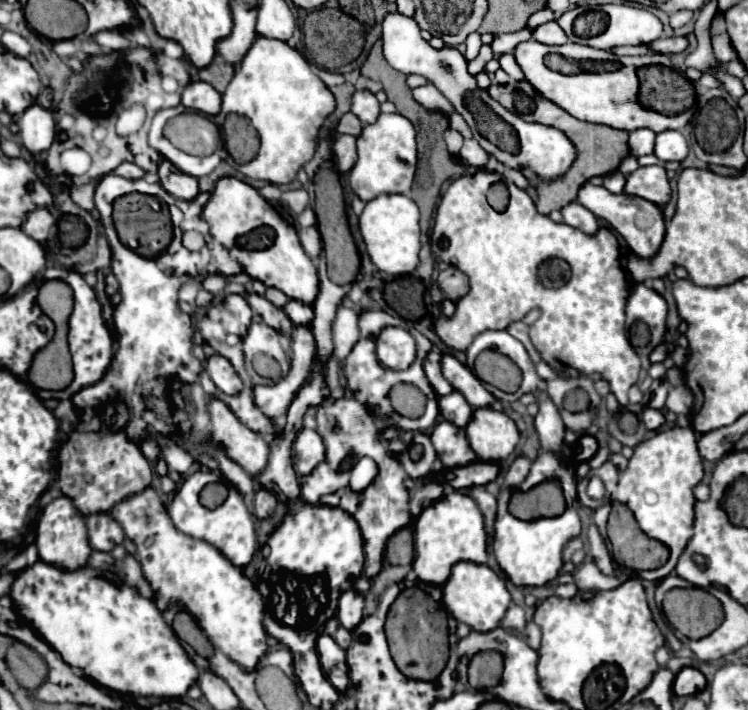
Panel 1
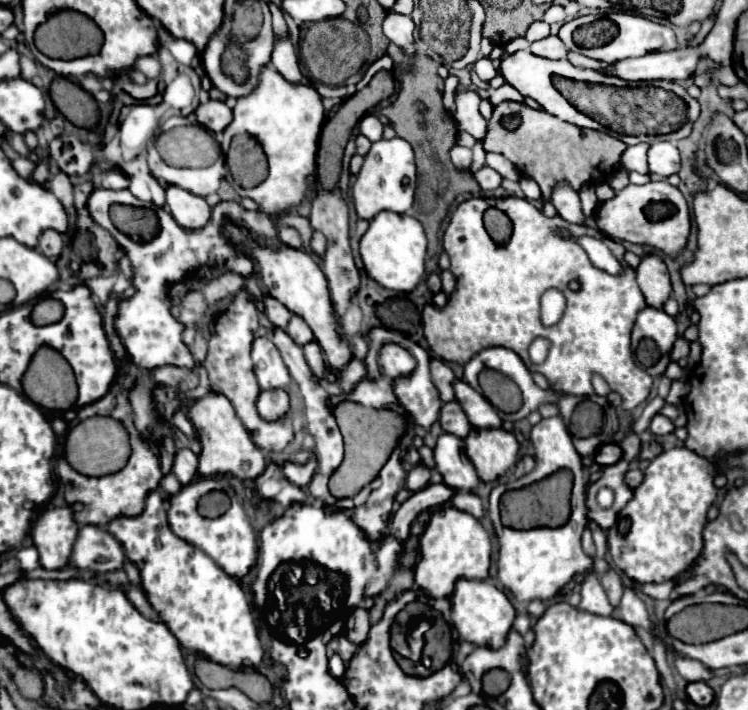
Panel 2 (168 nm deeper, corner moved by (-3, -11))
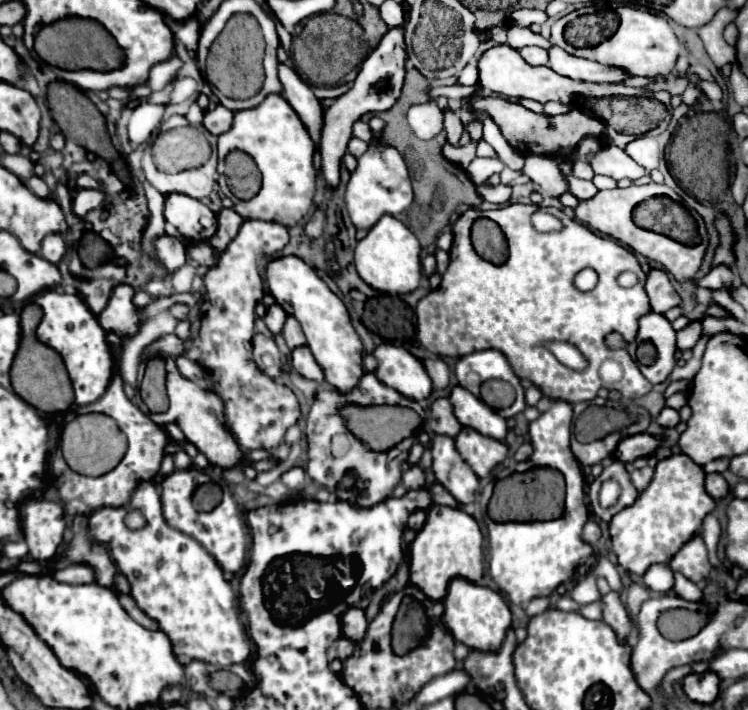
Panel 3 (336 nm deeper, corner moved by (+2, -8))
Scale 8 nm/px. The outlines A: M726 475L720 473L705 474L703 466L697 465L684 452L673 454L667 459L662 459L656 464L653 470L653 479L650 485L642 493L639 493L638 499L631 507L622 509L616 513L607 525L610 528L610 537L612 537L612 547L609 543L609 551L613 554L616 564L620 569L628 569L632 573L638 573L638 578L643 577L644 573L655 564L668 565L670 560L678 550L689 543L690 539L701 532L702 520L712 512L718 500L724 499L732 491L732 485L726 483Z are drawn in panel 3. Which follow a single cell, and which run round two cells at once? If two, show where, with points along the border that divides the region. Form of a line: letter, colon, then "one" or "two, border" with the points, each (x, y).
A: two, border (706, 474), (704, 478), (705, 492), (715, 502)

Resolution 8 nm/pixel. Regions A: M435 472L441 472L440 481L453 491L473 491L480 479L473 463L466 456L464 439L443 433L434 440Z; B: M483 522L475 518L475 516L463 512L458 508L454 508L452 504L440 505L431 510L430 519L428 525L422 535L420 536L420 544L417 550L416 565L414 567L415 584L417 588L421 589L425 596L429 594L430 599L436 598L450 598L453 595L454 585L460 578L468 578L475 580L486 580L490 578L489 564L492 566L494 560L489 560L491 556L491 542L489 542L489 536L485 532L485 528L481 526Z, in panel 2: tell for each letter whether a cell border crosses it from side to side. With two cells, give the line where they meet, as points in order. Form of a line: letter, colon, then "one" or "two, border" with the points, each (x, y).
A: one
B: one

